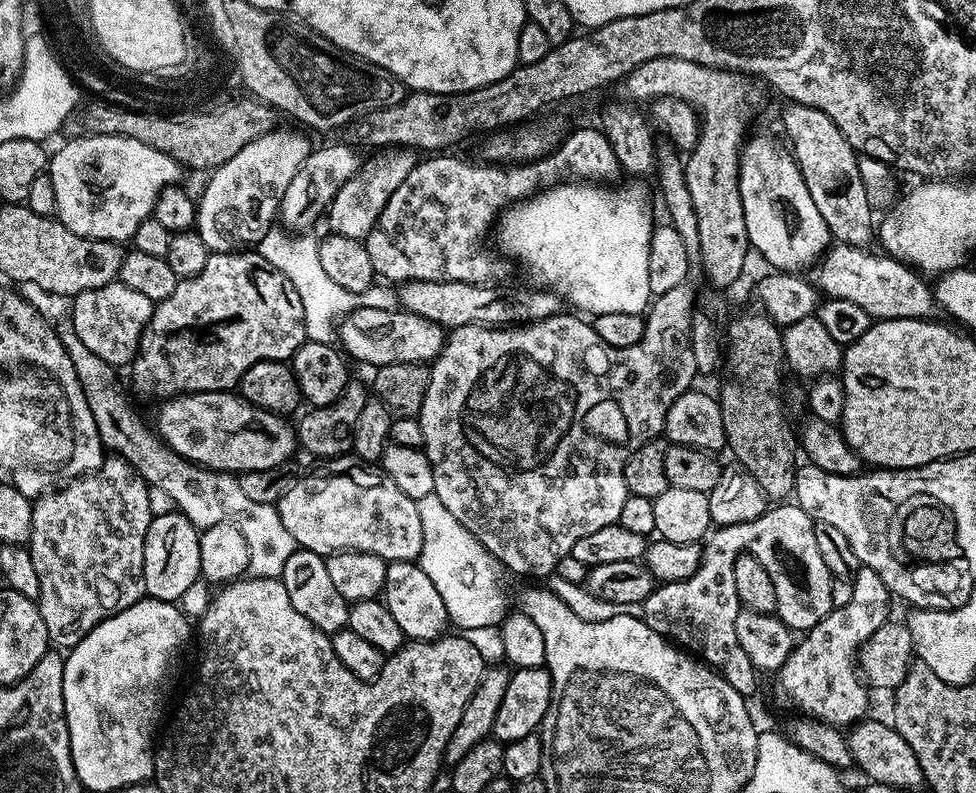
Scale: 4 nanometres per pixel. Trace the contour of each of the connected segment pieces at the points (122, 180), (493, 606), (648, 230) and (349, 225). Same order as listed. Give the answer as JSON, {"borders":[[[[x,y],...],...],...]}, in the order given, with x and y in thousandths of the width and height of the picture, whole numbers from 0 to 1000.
{"borders":[[[[79,172],[65,179],[67,182],[58,192],[52,193],[47,213],[55,230],[56,271],[73,293],[93,303],[134,304],[137,290],[155,274],[162,245],[167,237],[179,233],[186,218],[186,208],[182,203],[166,194],[166,189],[158,189],[158,184],[141,179],[141,174]]],[[[446,622],[427,631],[428,648],[432,665],[432,694],[430,695],[429,712],[445,734],[445,740],[449,744],[454,762],[457,764],[457,774],[468,793],[485,797],[491,792],[501,794],[507,793],[514,786],[518,776],[516,768],[516,736],[512,733],[513,712],[504,700],[486,678],[484,673],[463,648],[457,638],[453,637],[453,631]]],[[[583,230],[580,232],[570,232],[567,237],[558,237],[556,242],[543,247],[539,252],[534,252],[532,257],[526,257],[524,262],[516,264],[510,274],[510,281],[506,288],[507,311],[517,318],[525,328],[533,328],[537,337],[537,343],[542,348],[544,357],[550,364],[559,368],[567,368],[574,375],[579,385],[587,383],[595,395],[607,393],[608,400],[617,396],[650,396],[663,390],[666,383],[668,367],[666,366],[666,346],[662,346],[662,330],[666,325],[666,300],[670,286],[670,276],[664,269],[664,252],[660,248],[660,242],[656,237],[631,237],[635,235],[620,235],[615,230]]],[[[403,187],[390,190],[385,199],[374,201],[368,216],[364,217],[353,232],[342,245],[340,257],[336,261],[334,279],[335,291],[341,298],[363,300],[373,304],[383,290],[383,280],[387,280],[387,270],[395,265],[395,255],[400,255],[400,245],[416,230],[420,214],[428,206],[428,197],[421,187]]]]}

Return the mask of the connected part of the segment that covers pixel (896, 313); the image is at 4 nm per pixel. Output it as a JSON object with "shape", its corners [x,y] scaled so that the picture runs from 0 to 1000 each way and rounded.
{"shape":[[[857,308],[849,311],[835,337],[831,339],[831,343],[833,343],[830,343],[830,352],[845,375],[875,381],[876,385],[883,386],[883,391],[887,391],[887,396],[891,396],[894,405],[946,404],[954,400],[955,392],[960,392],[961,385],[955,371],[955,364],[951,356],[949,358],[945,353],[947,351],[942,342],[925,333],[923,328],[917,328],[915,323],[909,320],[895,323],[892,318],[882,313],[872,313],[869,308]]]}

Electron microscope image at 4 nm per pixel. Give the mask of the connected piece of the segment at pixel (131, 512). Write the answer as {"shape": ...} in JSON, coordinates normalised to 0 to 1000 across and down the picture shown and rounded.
{"shape":[[[115,573],[108,579],[101,595],[71,605],[34,634],[31,678],[27,690],[31,704],[35,704],[35,720],[39,724],[43,784],[47,784],[50,808],[58,818],[72,820],[84,810],[84,805],[88,805],[100,784],[149,755],[148,690],[157,653],[153,614],[137,588]]]}

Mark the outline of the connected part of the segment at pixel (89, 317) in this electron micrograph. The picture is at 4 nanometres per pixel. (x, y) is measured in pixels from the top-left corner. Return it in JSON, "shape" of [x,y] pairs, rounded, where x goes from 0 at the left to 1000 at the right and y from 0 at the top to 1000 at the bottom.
{"shape":[[[116,356],[109,361],[100,361],[96,366],[81,368],[73,375],[74,395],[72,402],[76,411],[76,421],[88,436],[105,451],[105,456],[116,462],[134,460],[143,439],[143,427],[156,400],[158,380],[141,371],[141,366],[133,366],[133,361]]]}

